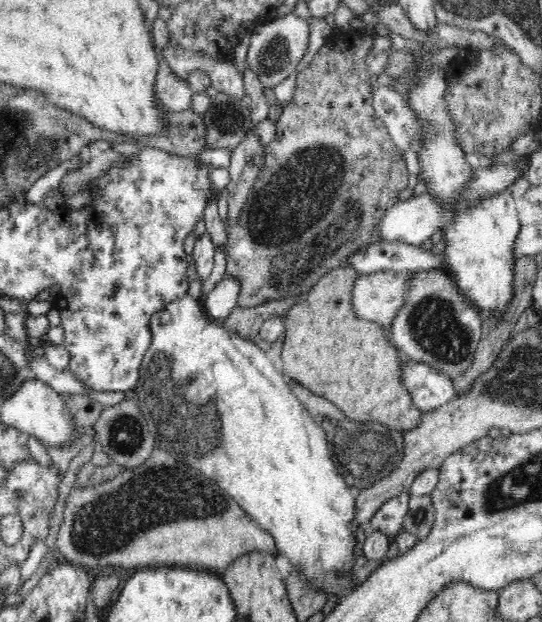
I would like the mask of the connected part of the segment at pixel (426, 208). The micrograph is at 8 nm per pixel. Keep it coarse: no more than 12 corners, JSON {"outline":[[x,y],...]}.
{"outline":[[430,193],[398,201],[378,220],[380,240],[420,246],[452,209]]}

